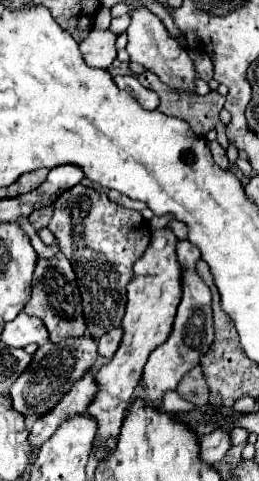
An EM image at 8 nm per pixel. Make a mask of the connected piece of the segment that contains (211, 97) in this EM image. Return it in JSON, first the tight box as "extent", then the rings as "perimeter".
{"extent":[159,89,225,135],"perimeter":[[[169,89],[169,101],[159,105],[159,111],[171,117],[179,117],[191,125],[197,135],[205,135],[211,129],[219,129],[219,113],[225,105],[225,97],[217,91],[209,91],[205,97],[179,95]]]}

